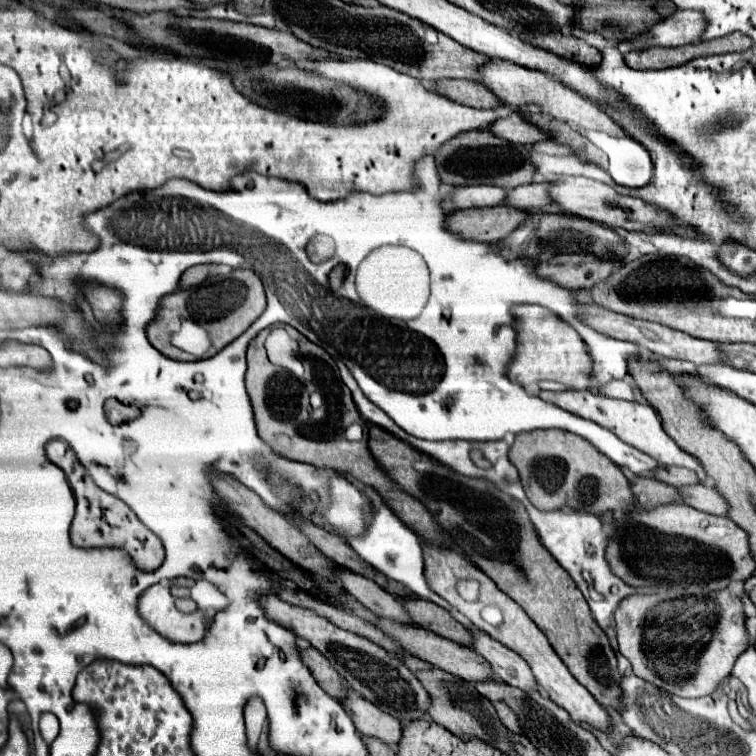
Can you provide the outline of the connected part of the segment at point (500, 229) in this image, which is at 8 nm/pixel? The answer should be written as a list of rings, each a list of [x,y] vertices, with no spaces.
[[[499,204],[491,208],[451,212],[445,216],[445,228],[463,240],[493,244],[499,238],[505,238],[525,218],[527,218],[525,212]]]

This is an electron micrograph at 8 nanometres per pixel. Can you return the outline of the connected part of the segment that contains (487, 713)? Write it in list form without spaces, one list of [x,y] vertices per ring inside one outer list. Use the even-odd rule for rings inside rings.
[[[439,668],[419,670],[415,676],[419,678],[419,682],[423,684],[423,688],[427,690],[427,694],[431,698],[431,706],[429,706],[427,714],[433,718],[433,722],[445,726],[447,730],[451,730],[457,736],[463,736],[463,734],[465,734],[465,738],[477,736],[477,738],[489,742],[493,748],[499,748],[503,752],[511,750],[509,734],[507,734],[509,730],[497,718],[493,704],[487,698],[483,698],[469,682],[463,682],[461,678],[447,674],[445,670],[439,670]]]

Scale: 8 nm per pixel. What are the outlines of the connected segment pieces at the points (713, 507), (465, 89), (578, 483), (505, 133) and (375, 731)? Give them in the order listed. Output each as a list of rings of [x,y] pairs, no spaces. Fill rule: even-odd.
[[[693,484],[693,486],[683,486],[677,488],[681,502],[689,504],[695,510],[707,512],[707,514],[717,514],[717,516],[727,516],[727,502],[715,488],[707,488],[703,484]]]
[[[439,80],[435,84],[435,92],[443,94],[459,104],[465,104],[465,106],[483,109],[494,109],[501,106],[499,98],[495,98],[481,84],[473,84],[471,80]]]
[[[535,430],[531,434],[517,434],[515,444],[509,450],[509,460],[519,470],[527,498],[539,510],[557,510],[567,506],[599,516],[607,510],[627,508],[629,504],[625,502],[633,502],[629,480],[623,476],[621,468],[609,458],[603,458],[595,446],[579,436],[575,436],[573,446],[571,432]]]
[[[519,112],[501,116],[487,130],[491,130],[493,134],[499,134],[499,138],[503,138],[507,142],[515,142],[515,144],[533,144],[547,136],[543,130],[539,130],[535,124],[531,124]]]
[[[345,686],[345,698],[341,700],[341,706],[347,710],[349,718],[355,722],[355,728],[363,736],[379,738],[385,744],[399,742],[401,722],[377,706],[371,706],[371,702],[365,698],[359,698],[359,694],[355,694],[355,690],[349,690],[349,686]]]

